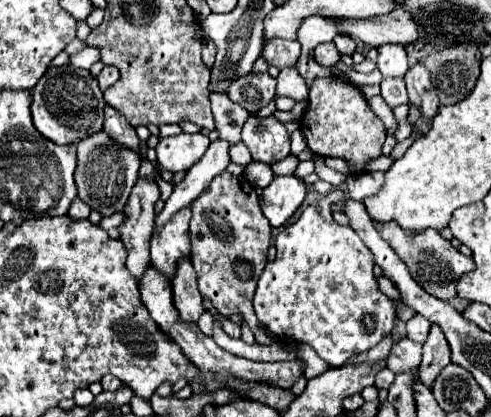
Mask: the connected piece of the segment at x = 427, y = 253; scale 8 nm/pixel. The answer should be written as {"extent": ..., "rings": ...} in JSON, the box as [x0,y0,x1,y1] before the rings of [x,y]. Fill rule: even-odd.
{"extent":[374,224,474,300],"rings":[[[376,224],[374,226],[380,236],[392,244],[394,252],[406,262],[412,278],[432,296],[440,298],[440,300],[450,300],[456,296],[456,280],[460,274],[474,270],[474,262],[472,258],[460,254],[450,240],[442,238],[442,234],[438,234],[434,228],[428,228],[426,232],[418,232],[414,236],[402,232],[402,228],[398,228],[398,224]]]}

